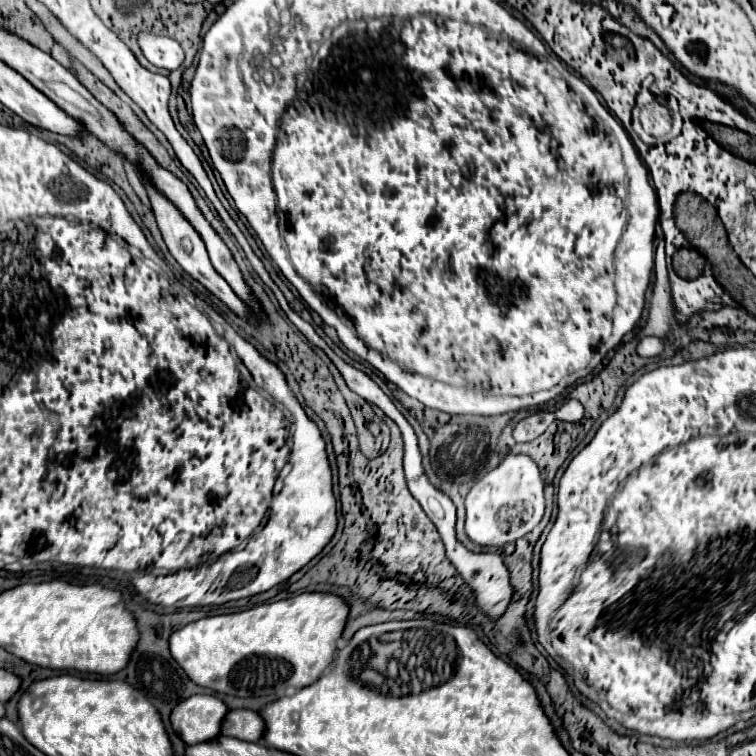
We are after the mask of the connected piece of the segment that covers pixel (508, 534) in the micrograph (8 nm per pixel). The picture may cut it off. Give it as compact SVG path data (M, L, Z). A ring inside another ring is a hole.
M507 454L497 468L473 484L465 498L467 536L479 546L503 546L529 534L543 518L543 480L537 464L527 454Z

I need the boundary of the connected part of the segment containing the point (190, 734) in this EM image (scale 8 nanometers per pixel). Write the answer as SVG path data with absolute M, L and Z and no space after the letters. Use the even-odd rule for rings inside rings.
M197 694L175 706L171 714L173 730L191 746L213 740L221 734L221 718L229 706L213 694Z

